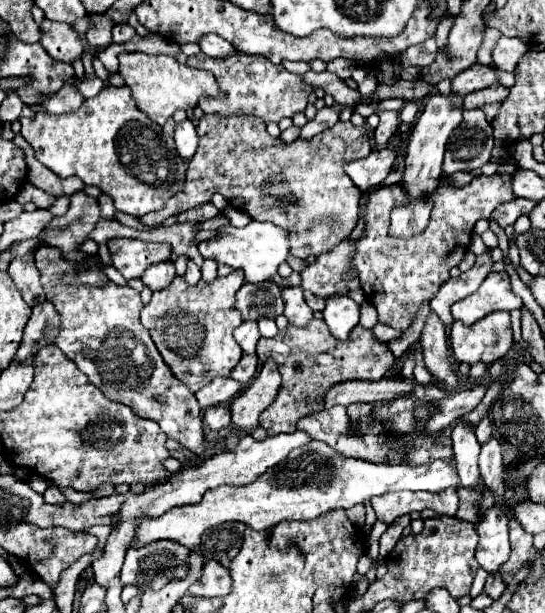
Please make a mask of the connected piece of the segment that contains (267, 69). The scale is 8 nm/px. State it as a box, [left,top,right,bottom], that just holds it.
[187,51,313,123]

